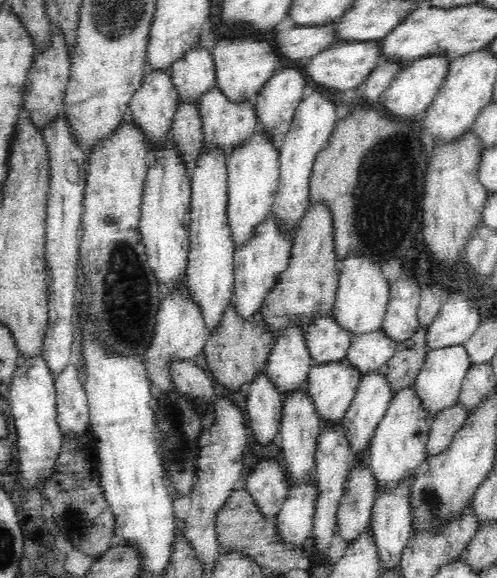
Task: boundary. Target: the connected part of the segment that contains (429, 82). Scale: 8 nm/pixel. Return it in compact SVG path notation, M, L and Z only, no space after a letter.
M426 53L402 65L382 95L381 106L396 117L417 121L440 90L450 68L450 57L446 53Z

